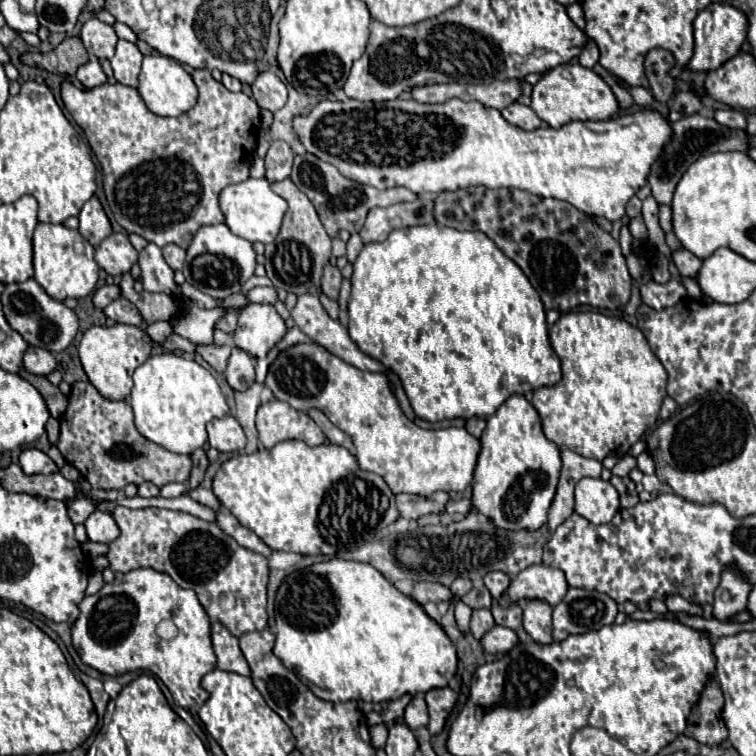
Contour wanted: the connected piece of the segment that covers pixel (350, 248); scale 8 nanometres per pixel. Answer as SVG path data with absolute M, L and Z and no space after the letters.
M353 234L353 236L349 238L349 242L347 242L347 260L349 260L349 262L355 262L357 254L361 252L361 248L363 248L361 236L359 236L359 234Z

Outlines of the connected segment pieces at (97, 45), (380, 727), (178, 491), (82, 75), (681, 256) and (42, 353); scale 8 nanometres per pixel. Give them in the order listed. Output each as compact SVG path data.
M91 18L81 28L81 40L83 40L87 52L101 60L101 58L113 58L115 44L119 38L117 38L113 26L105 24L97 18Z
M377 724L369 732L371 732L371 744L375 748L383 748L385 740L387 740L387 728L385 728L385 724Z
M167 484L161 488L163 498L177 498L177 496L183 496L185 492L187 492L185 484Z
M91 60L83 66L79 66L77 70L77 80L85 86L85 88L95 88L99 84L105 84L107 82L107 76L105 72L101 70L101 64L97 60Z
M677 250L673 252L673 260L681 272L681 276L685 278L697 278L703 260L699 260L697 256L693 256L689 250Z
M29 346L25 356L23 356L23 366L27 372L31 374L37 374L37 376L47 376L55 370L57 362L53 358L51 352L47 352L45 348L35 348L35 346Z

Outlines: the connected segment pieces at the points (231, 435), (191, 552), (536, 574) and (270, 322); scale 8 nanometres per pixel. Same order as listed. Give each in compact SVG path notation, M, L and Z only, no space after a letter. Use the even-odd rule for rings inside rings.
M233 416L211 420L207 424L207 434L209 434L209 446L215 448L217 452L237 452L243 450L247 442L241 424Z
M117 506L113 510L113 518L117 526L121 528L121 536L109 544L109 554L107 554L109 568L113 572L129 572L135 568L155 568L159 572L169 574L181 588L195 590L211 622L223 624L233 636L241 636L245 632L267 628L269 564L265 556L239 546L215 522L205 522L185 512L175 512L175 510L165 510L165 508L131 510L125 506Z
M537 564L519 572L513 578L511 588L507 588L499 604L509 606L511 602L519 602L521 598L523 600L541 598L541 600L547 600L551 606L557 606L567 594L567 590L569 590L569 584L565 580L565 574L559 568Z
M249 304L239 314L233 344L253 358L265 358L267 352L285 336L285 332L285 322L273 306Z

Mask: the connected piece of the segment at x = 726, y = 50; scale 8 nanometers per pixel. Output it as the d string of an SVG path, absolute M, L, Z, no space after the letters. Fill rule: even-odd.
M721 2L721 4L709 4L703 12L699 12L693 22L693 28L695 28L695 52L687 64L687 70L709 72L725 64L741 50L741 44L745 42L745 36L747 36L749 22L739 8L727 2Z

